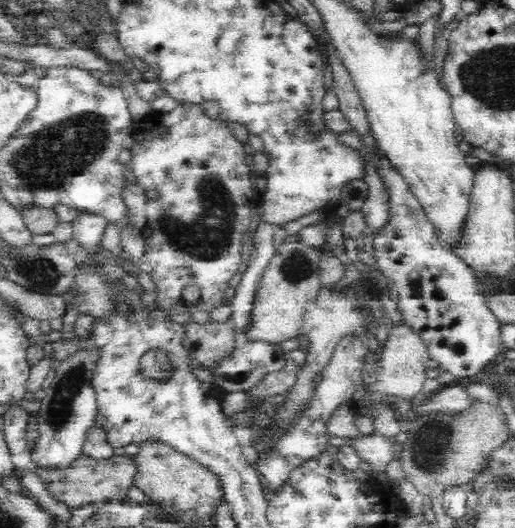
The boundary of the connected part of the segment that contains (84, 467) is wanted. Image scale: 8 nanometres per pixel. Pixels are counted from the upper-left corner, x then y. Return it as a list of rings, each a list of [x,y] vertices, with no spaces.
[[[81,453],[63,469],[37,465],[34,470],[45,486],[45,491],[49,491],[49,496],[69,509],[93,503],[99,506],[111,501],[126,501],[127,491],[134,485],[132,481],[135,466],[132,464],[132,456],[127,454],[95,459]]]

